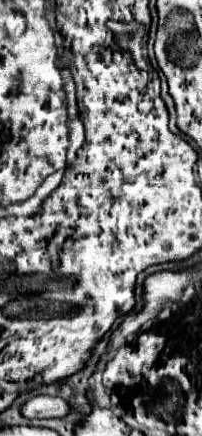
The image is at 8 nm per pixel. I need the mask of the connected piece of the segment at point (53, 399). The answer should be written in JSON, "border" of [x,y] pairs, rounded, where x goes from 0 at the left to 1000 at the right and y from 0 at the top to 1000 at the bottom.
{"border":[[[149,908],[109,931],[119,959],[307,959],[337,950],[337,922],[287,908]]]}

